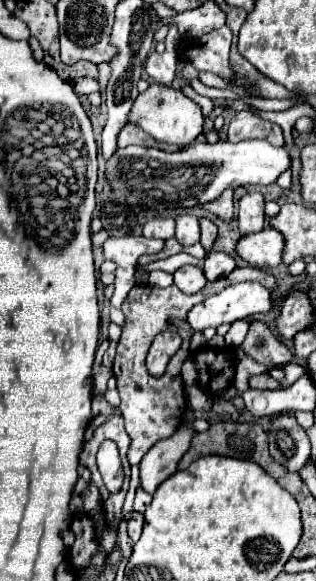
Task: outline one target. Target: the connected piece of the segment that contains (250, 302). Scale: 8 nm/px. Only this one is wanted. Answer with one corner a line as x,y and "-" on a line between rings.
239,282
237,286
227,286
219,294
209,296
205,302
193,306
187,314
187,322
195,332
209,326
217,328
221,324
233,324
253,314
271,310
271,290
261,282

